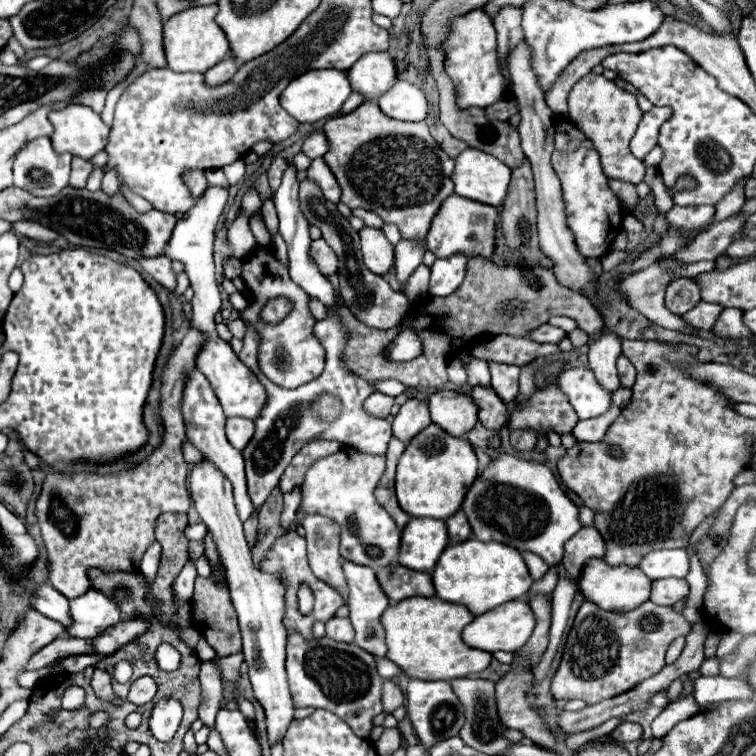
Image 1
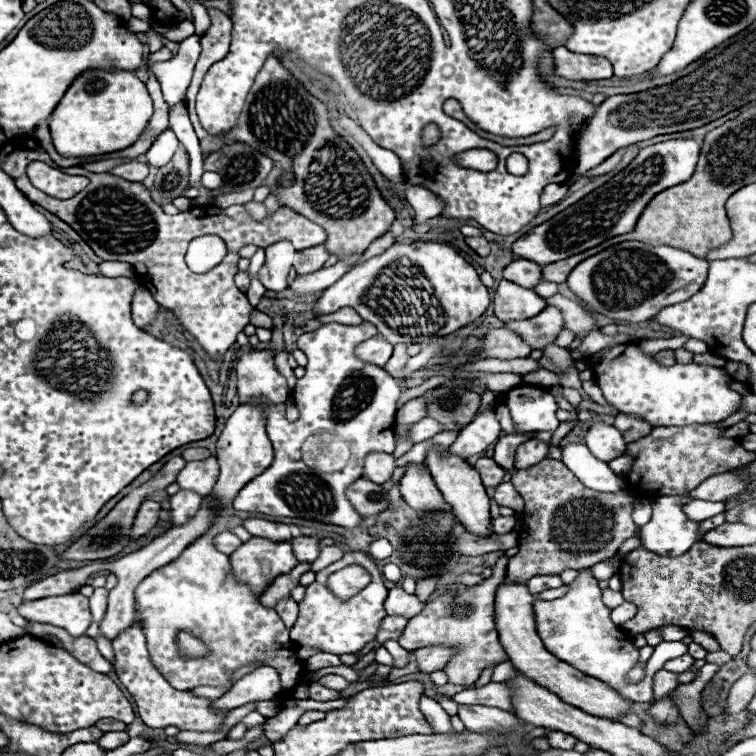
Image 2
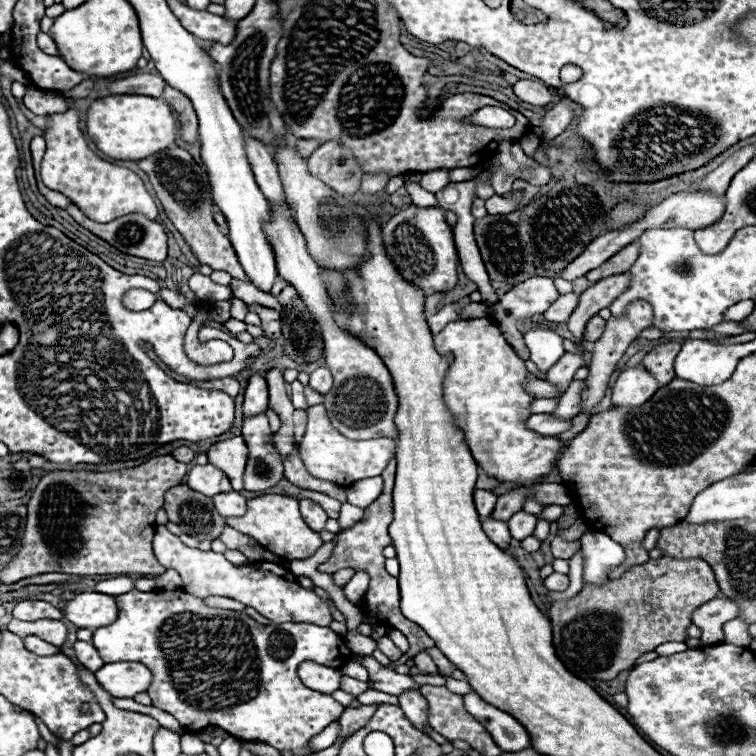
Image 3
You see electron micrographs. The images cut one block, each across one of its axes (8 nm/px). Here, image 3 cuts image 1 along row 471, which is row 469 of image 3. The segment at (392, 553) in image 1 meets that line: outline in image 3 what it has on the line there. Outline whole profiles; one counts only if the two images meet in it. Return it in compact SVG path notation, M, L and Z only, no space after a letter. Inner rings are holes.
M322 404L310 406L308 410L308 426L306 434L300 440L300 456L308 468L308 472L320 480L330 480L340 486L350 486L356 480L380 476L388 466L388 460L396 454L396 442L388 438L374 440L348 440L336 428L332 428L326 410Z

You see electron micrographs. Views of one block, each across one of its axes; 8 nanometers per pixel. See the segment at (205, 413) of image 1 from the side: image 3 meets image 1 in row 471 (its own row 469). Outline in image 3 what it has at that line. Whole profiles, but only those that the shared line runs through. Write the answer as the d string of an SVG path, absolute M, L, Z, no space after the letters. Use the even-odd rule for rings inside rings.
M234 436L230 440L212 444L208 454L208 462L220 468L234 490L242 490L242 476L244 476L244 466L248 458L248 448L244 444L242 436Z

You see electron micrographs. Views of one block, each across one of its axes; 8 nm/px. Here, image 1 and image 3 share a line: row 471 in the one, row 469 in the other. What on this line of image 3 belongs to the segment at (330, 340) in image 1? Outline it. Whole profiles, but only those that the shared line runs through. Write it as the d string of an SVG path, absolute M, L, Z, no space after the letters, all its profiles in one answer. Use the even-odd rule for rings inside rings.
M260 414L256 418L248 418L244 420L244 428L242 428L242 438L246 440L248 446L248 462L246 462L246 472L244 472L244 490L248 492L262 492L268 490L272 486L276 486L282 478L284 478L284 466L282 466L282 458L274 446L274 432L268 426L268 418L266 414Z

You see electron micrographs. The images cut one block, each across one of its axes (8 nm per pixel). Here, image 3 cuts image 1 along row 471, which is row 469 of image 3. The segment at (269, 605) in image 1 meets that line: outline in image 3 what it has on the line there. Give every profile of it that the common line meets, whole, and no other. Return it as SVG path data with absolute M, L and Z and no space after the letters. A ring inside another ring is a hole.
M206 464L206 466L194 466L188 472L188 482L186 482L194 492L200 492L208 498L216 496L216 494L224 494L230 492L232 486L228 482L228 478L224 476L224 472L220 472L216 466Z

